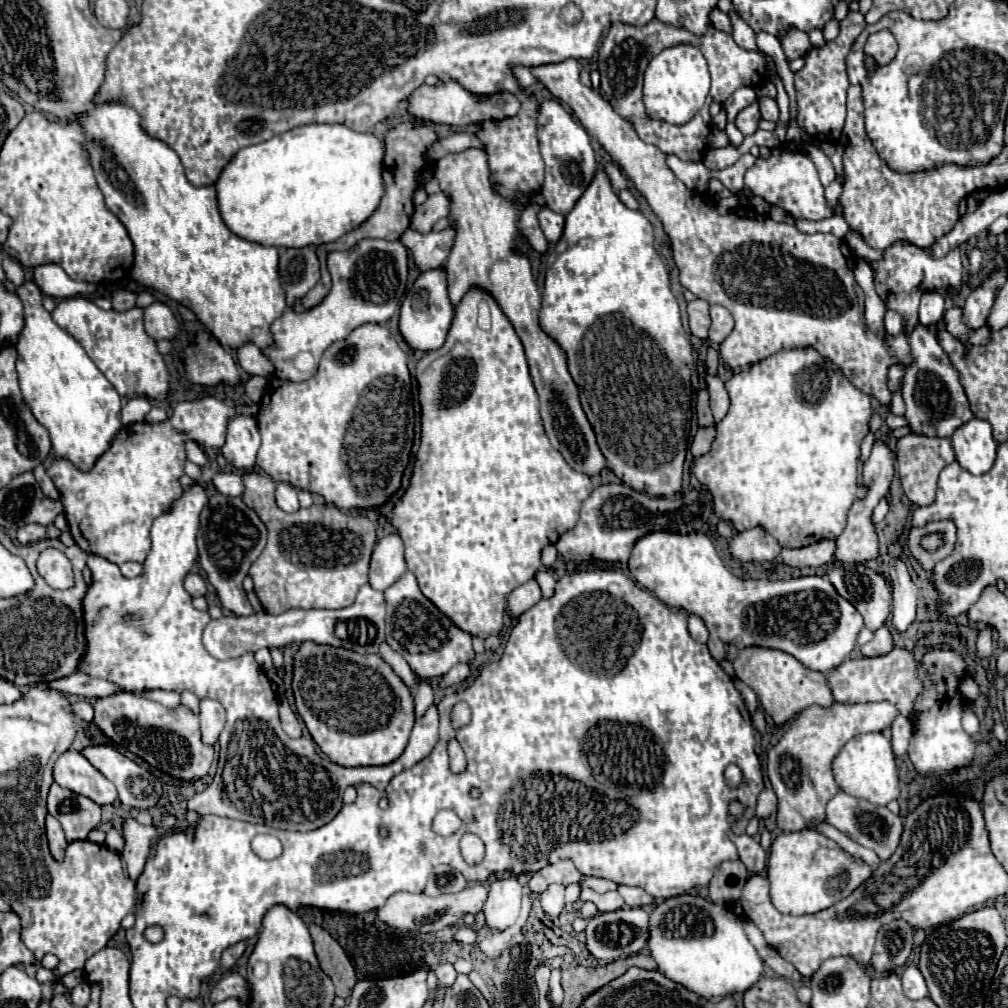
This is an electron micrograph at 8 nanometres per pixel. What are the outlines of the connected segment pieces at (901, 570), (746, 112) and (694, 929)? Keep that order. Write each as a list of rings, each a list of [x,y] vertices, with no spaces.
[[[893,558],[891,560],[891,582],[893,582],[893,612],[891,624],[897,632],[905,632],[915,620],[915,600],[917,588],[907,572],[907,566]]]
[[[759,100],[751,102],[747,108],[743,108],[737,114],[737,128],[743,132],[743,136],[751,136],[759,130],[759,120],[761,120],[761,112],[759,112]]]
[[[675,896],[667,898],[661,904],[657,904],[651,912],[651,926],[649,926],[649,948],[651,956],[659,964],[659,972],[665,974],[669,980],[683,984],[687,990],[693,990],[695,994],[711,1000],[721,1002],[727,996],[733,996],[735,992],[747,992],[751,986],[755,986],[763,978],[765,962],[757,954],[755,946],[747,940],[741,920],[729,912],[725,906],[713,904],[711,900],[705,900],[701,896]]]

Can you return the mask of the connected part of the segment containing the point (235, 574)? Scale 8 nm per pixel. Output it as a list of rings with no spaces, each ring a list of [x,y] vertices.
[[[213,494],[201,512],[201,526],[197,532],[199,564],[207,574],[207,580],[217,590],[217,596],[225,610],[237,616],[253,614],[253,608],[243,590],[243,578],[247,576],[255,558],[263,552],[267,540],[267,528],[259,516],[243,504],[241,498],[227,498]]]

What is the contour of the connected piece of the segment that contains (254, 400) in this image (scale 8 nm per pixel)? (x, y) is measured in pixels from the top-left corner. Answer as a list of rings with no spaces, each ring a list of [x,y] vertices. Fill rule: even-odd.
[[[251,376],[247,382],[245,382],[245,394],[249,396],[251,404],[259,404],[261,396],[263,396],[263,388],[265,388],[267,380],[261,380],[260,377]]]

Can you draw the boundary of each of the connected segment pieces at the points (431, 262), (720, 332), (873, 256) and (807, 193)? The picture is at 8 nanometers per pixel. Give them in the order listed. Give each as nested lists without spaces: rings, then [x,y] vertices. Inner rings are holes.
[[[407,228],[405,234],[401,236],[401,242],[411,252],[417,270],[427,272],[427,270],[443,268],[449,250],[453,246],[453,238],[455,232],[451,228],[443,232],[429,232],[429,234],[419,234]]]
[[[711,306],[711,322],[709,342],[721,344],[733,330],[733,316],[725,306]]]
[[[853,229],[847,234],[844,241],[857,258],[863,258],[867,261],[877,261],[881,260],[881,256],[883,256],[883,250],[873,250],[873,248],[867,246],[858,232]]]
[[[773,150],[769,158],[757,158],[757,162],[745,172],[745,186],[755,194],[765,198],[769,204],[783,208],[795,218],[823,220],[833,214],[831,206],[823,196],[823,186],[811,158],[803,152],[793,150]]]

